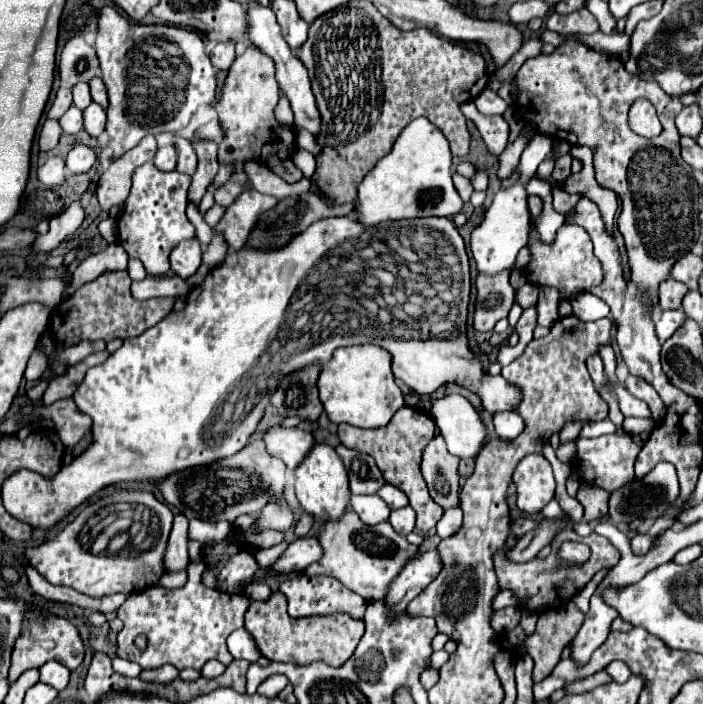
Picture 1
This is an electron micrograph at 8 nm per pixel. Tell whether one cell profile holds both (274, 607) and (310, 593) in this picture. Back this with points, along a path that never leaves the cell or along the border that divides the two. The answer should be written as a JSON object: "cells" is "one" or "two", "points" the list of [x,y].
{"cells":"two","points":[[275,588],[285,595],[288,613],[293,618],[333,615],[337,614],[337,612],[342,612],[343,614],[350,614],[356,619],[363,619]]}

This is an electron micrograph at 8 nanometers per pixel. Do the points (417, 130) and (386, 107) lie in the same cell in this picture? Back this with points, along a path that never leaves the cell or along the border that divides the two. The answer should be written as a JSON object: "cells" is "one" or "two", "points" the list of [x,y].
{"cells":"two","points":[[393,147],[400,133],[414,119],[419,119],[420,117],[425,117],[432,125],[438,127],[444,134],[444,137]]}

